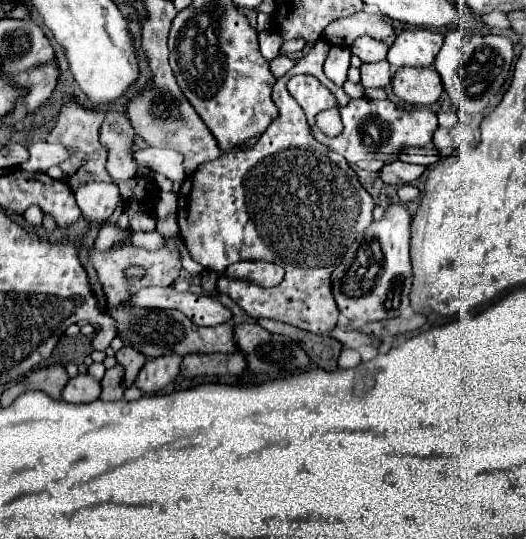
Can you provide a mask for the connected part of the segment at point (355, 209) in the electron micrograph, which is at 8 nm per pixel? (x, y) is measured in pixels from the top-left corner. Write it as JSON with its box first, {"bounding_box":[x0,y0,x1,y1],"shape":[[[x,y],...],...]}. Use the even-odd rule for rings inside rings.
{"bounding_box":[178,39,376,335],"shape":[[[318,39],[318,43],[314,43],[312,49],[286,75],[276,79],[272,99],[278,107],[278,119],[268,125],[268,129],[260,135],[258,143],[252,149],[234,153],[230,151],[216,161],[204,163],[190,175],[190,179],[184,179],[178,195],[180,235],[186,241],[192,259],[196,259],[206,269],[218,271],[220,279],[216,287],[220,293],[230,295],[254,319],[268,317],[322,335],[332,331],[340,315],[330,291],[330,273],[336,269],[334,263],[342,261],[348,239],[352,243],[356,233],[362,233],[370,225],[372,209],[376,205],[374,199],[358,183],[356,173],[348,167],[346,159],[312,137],[302,107],[288,95],[286,89],[286,81],[290,77],[314,71],[314,77],[322,85],[330,85],[332,95],[338,99],[338,106],[348,105],[350,97],[344,93],[344,89],[334,85],[322,71],[322,63],[328,51],[330,43],[326,43],[326,39]],[[240,259],[262,259],[270,263],[280,263],[286,269],[284,281],[272,289],[264,289],[247,280],[224,277],[224,269]]]}

